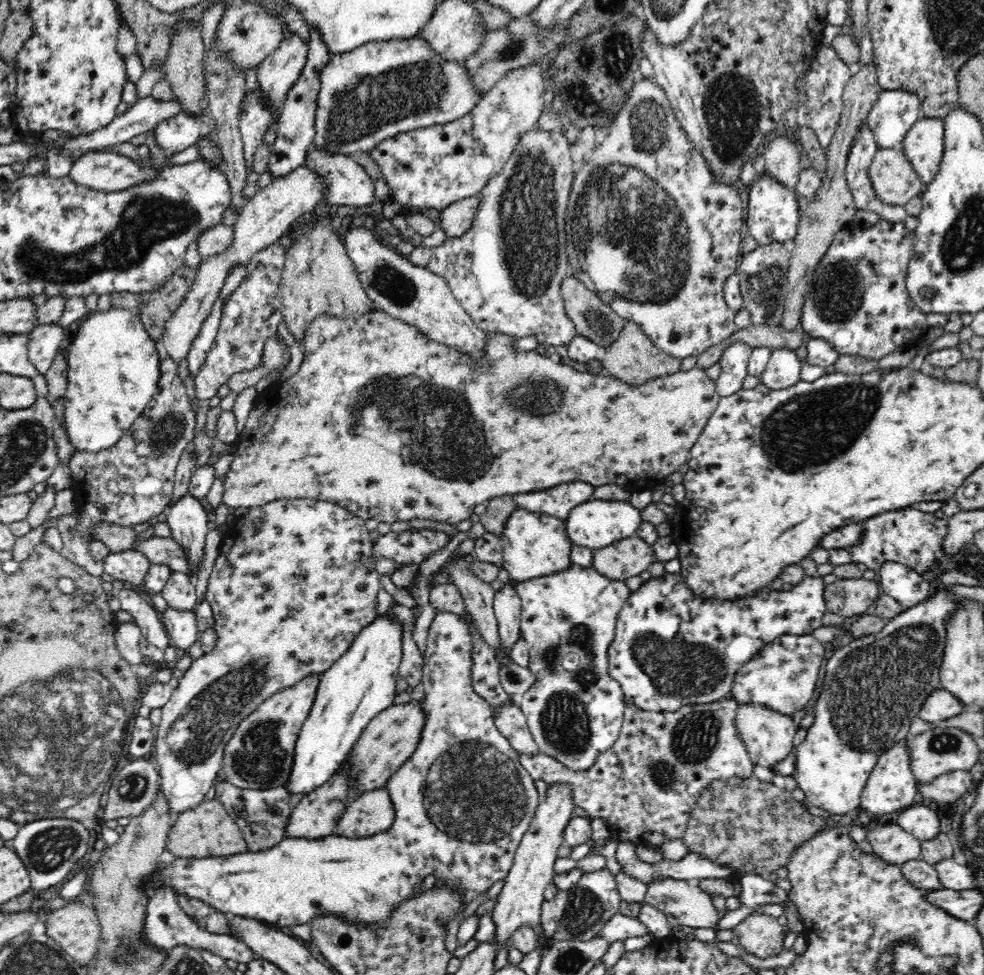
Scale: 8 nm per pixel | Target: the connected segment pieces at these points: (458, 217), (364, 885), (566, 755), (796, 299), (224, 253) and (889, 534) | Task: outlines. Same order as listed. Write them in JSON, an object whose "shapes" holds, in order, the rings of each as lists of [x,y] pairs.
{"shapes":[[[[479,195],[468,197],[447,206],[441,211],[439,226],[447,237],[456,238],[462,236],[472,226],[480,206]]],[[[440,611],[439,613],[436,613],[429,631],[428,635],[426,638],[426,643],[425,643],[425,652],[423,652],[423,660],[424,660],[424,665],[423,665],[423,677],[421,680],[421,683],[423,685],[423,698],[420,700],[420,707],[424,709],[424,717],[426,717],[426,720],[424,720],[424,728],[422,729],[422,732],[420,732],[420,742],[416,744],[416,748],[414,748],[414,752],[412,752],[412,756],[408,757],[408,760],[400,766],[400,768],[388,779],[388,782],[385,784],[385,787],[388,789],[388,792],[390,794],[390,799],[392,800],[392,803],[394,804],[395,808],[395,819],[394,822],[392,823],[392,826],[388,829],[385,830],[383,833],[378,833],[378,834],[373,834],[370,837],[362,837],[362,838],[357,838],[357,839],[351,839],[348,837],[340,837],[338,835],[330,835],[324,838],[317,838],[317,839],[307,839],[307,838],[284,838],[278,844],[275,844],[272,846],[272,848],[264,848],[264,850],[258,850],[258,852],[244,852],[240,854],[233,854],[227,857],[208,857],[208,858],[176,858],[173,856],[173,854],[169,851],[168,848],[165,849],[165,851],[161,854],[161,861],[159,864],[158,870],[156,870],[155,874],[151,876],[151,888],[150,894],[153,891],[158,884],[171,884],[173,888],[176,889],[176,892],[180,894],[185,894],[186,896],[189,896],[190,898],[197,898],[198,900],[204,901],[206,904],[209,904],[212,908],[212,910],[216,910],[221,913],[227,913],[230,915],[236,915],[236,916],[241,916],[241,917],[248,917],[251,919],[258,919],[261,921],[265,922],[270,922],[274,923],[277,926],[281,927],[281,929],[286,929],[288,930],[289,928],[295,926],[296,924],[306,924],[306,922],[310,922],[316,914],[324,914],[324,912],[331,912],[332,914],[335,914],[336,916],[343,916],[345,920],[349,920],[349,922],[354,922],[354,923],[360,923],[361,922],[384,922],[388,916],[390,916],[390,910],[396,906],[396,904],[400,904],[400,902],[404,902],[404,900],[408,900],[408,898],[412,898],[418,890],[422,890],[422,885],[420,885],[420,882],[422,882],[423,879],[429,879],[429,878],[443,878],[443,882],[449,882],[449,884],[453,884],[457,890],[461,890],[461,897],[463,898],[464,902],[472,902],[480,892],[484,892],[484,890],[489,890],[490,886],[494,884],[494,882],[498,882],[498,880],[502,880],[502,878],[506,878],[506,875],[509,873],[509,870],[511,869],[511,866],[514,862],[515,854],[517,853],[517,848],[518,845],[520,844],[520,841],[522,840],[522,837],[524,836],[524,833],[527,832],[528,827],[530,826],[530,823],[532,822],[532,819],[534,818],[535,815],[535,810],[537,809],[537,806],[539,805],[539,797],[540,794],[538,790],[536,789],[536,785],[534,784],[534,779],[531,777],[531,774],[522,766],[522,763],[520,762],[520,753],[517,750],[514,750],[512,748],[512,745],[508,743],[506,738],[504,738],[504,735],[500,734],[500,731],[496,729],[496,725],[494,725],[494,721],[492,720],[492,709],[490,709],[490,705],[488,705],[488,702],[484,701],[480,695],[476,694],[476,691],[472,689],[472,681],[470,681],[470,670],[472,669],[472,658],[471,658],[471,650],[472,648],[472,643],[471,638],[470,638],[470,627],[468,627],[468,623],[466,623],[466,619],[464,617],[460,617],[456,614],[449,613],[448,611]]],[[[572,563],[570,568],[540,578],[517,582],[521,599],[520,632],[528,643],[529,668],[536,677],[532,688],[517,701],[539,750],[557,758],[572,770],[586,770],[596,756],[616,742],[624,708],[629,704],[616,679],[609,673],[608,650],[615,637],[620,609],[627,602],[630,588],[623,581],[605,578],[596,569]]],[[[873,64],[870,66],[858,67],[855,75],[851,77],[843,92],[843,112],[839,119],[839,125],[825,147],[825,173],[822,173],[820,189],[814,193],[807,208],[800,215],[796,236],[793,238],[795,247],[791,252],[789,269],[787,272],[788,288],[785,309],[782,316],[781,326],[784,329],[795,330],[799,328],[800,318],[803,316],[804,294],[810,285],[810,278],[822,257],[826,254],[828,247],[835,234],[852,223],[857,208],[853,194],[847,184],[846,165],[847,158],[856,140],[862,125],[868,124],[868,114],[879,98],[872,92],[872,84],[877,83],[877,71]]],[[[302,165],[294,172],[290,172],[288,176],[274,180],[264,190],[257,191],[251,199],[247,200],[246,204],[242,206],[238,220],[232,226],[230,246],[220,250],[220,254],[202,258],[198,268],[196,268],[194,282],[188,288],[182,304],[165,322],[164,332],[162,332],[160,340],[174,362],[178,363],[186,358],[188,348],[212,312],[212,307],[227,281],[229,272],[238,265],[246,266],[257,252],[268,248],[279,239],[282,240],[295,225],[313,214],[314,206],[320,204],[324,192],[323,180],[317,178],[313,174],[313,170]]],[[[906,507],[898,510],[890,510],[882,514],[877,514],[876,517],[864,520],[862,522],[863,536],[856,545],[848,546],[847,548],[830,550],[829,564],[837,566],[848,563],[862,563],[867,569],[872,571],[880,571],[886,562],[898,562],[903,566],[908,566],[911,570],[924,576],[930,571],[938,571],[940,564],[944,562],[946,553],[944,553],[944,540],[948,534],[947,517],[942,520],[935,518],[932,513],[925,513],[914,508]]]]}

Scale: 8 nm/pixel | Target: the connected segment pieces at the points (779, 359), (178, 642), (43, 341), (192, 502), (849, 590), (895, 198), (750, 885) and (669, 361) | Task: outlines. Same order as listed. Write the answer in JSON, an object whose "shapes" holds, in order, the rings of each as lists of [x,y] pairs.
{"shapes":[[[[790,349],[771,351],[771,357],[759,380],[770,390],[782,390],[800,382],[800,358]]],[[[170,607],[161,615],[162,624],[165,626],[171,646],[180,653],[188,649],[199,640],[198,627],[196,627],[196,615],[192,611],[179,611]]],[[[38,325],[29,333],[28,352],[30,362],[38,374],[45,375],[64,340],[64,330],[58,325]]],[[[186,492],[178,500],[173,500],[164,512],[166,523],[172,529],[171,538],[184,548],[196,565],[202,563],[208,521],[212,518],[206,510],[200,499]]],[[[864,578],[836,580],[825,587],[824,601],[828,612],[842,614],[850,620],[867,613],[878,600],[880,586]]],[[[879,148],[869,166],[877,197],[889,205],[903,205],[922,192],[924,183],[902,148]]],[[[744,872],[736,880],[740,887],[740,894],[737,896],[739,906],[723,913],[717,924],[718,930],[733,929],[747,916],[767,904],[779,904],[786,909],[790,907],[787,891],[769,879],[753,872]]],[[[627,322],[616,342],[606,348],[606,354],[601,363],[606,370],[610,371],[612,377],[631,385],[643,385],[650,379],[666,376],[667,372],[680,371],[682,358],[662,352],[653,344],[652,339],[640,329],[640,326],[634,322]]]]}

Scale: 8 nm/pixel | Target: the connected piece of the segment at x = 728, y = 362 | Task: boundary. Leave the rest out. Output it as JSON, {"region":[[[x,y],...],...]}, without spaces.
{"region":[[[742,342],[732,343],[723,353],[719,360],[721,371],[715,380],[716,393],[721,397],[730,396],[742,389],[744,378],[748,376],[748,363],[751,357],[752,349]]]}

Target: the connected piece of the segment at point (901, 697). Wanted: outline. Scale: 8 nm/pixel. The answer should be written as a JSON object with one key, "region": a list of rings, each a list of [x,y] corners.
{"region":[[[944,589],[920,605],[889,619],[880,632],[854,638],[850,644],[834,652],[826,664],[822,691],[814,708],[813,725],[807,730],[805,741],[793,749],[794,772],[791,776],[806,796],[804,803],[833,815],[861,808],[862,791],[881,753],[910,736],[908,728],[912,718],[918,716],[924,700],[936,688],[942,687],[939,671],[946,642],[944,620],[954,612],[954,608],[958,608],[958,604],[958,600]]]}

